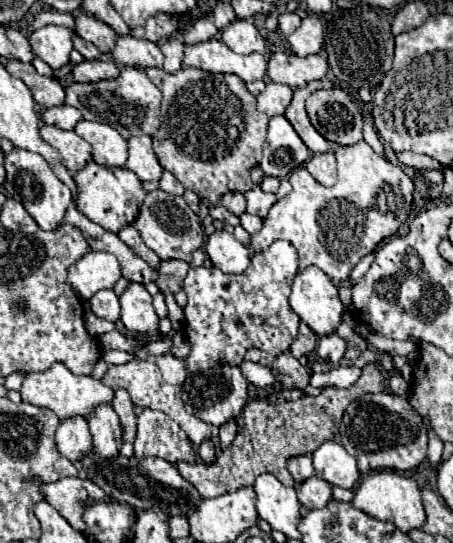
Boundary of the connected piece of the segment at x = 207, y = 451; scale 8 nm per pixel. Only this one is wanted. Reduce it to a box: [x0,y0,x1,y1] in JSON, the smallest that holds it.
[199,439,217,463]

